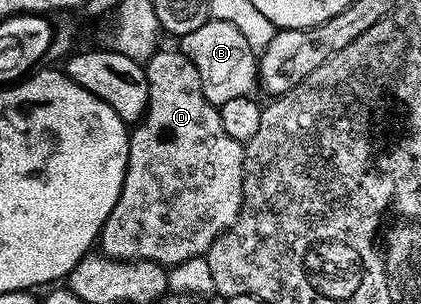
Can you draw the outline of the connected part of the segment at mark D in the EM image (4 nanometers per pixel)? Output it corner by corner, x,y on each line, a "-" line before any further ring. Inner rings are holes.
159,48
158,52
144,65
150,102
146,108
146,114
133,126
130,133
130,150
125,157
126,174
120,191
120,199
116,199
116,207
112,207
112,215
108,215
100,234
101,252
116,261
154,261
158,265
173,267
193,257
203,256
217,237
227,232
230,226
238,220
238,213
242,209
242,184
244,183
244,159
246,158
243,142
232,139
232,135
228,135
228,131
224,131
224,123
220,123
218,106
213,105
204,95
204,87
200,83
200,71
196,71
192,59
188,59
185,53
177,48
174,49

